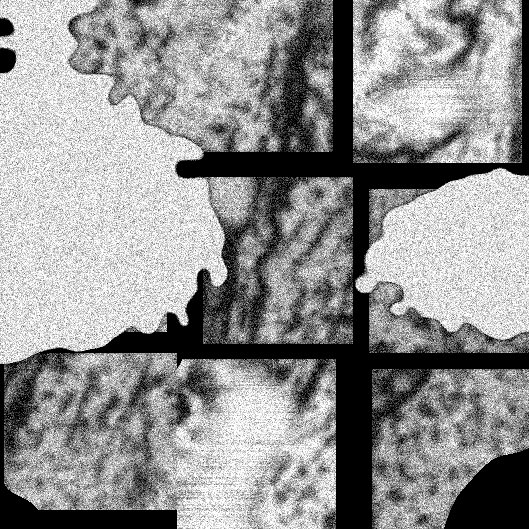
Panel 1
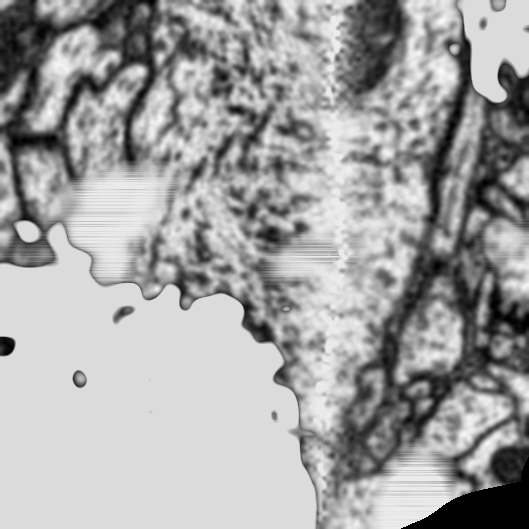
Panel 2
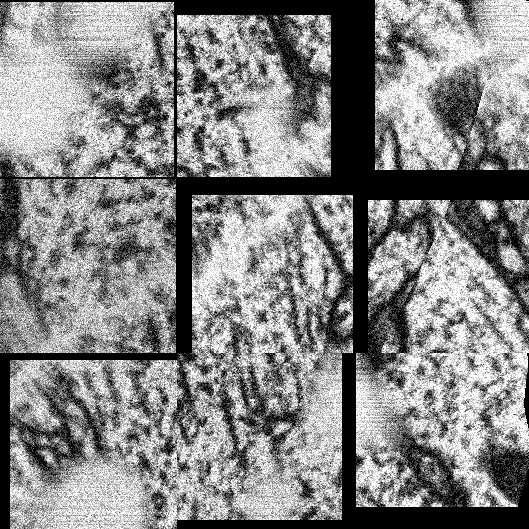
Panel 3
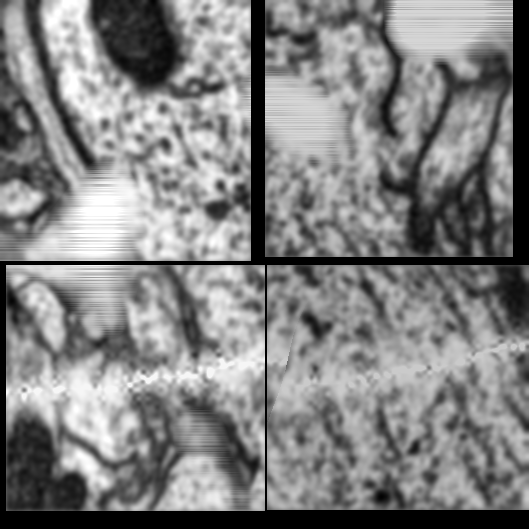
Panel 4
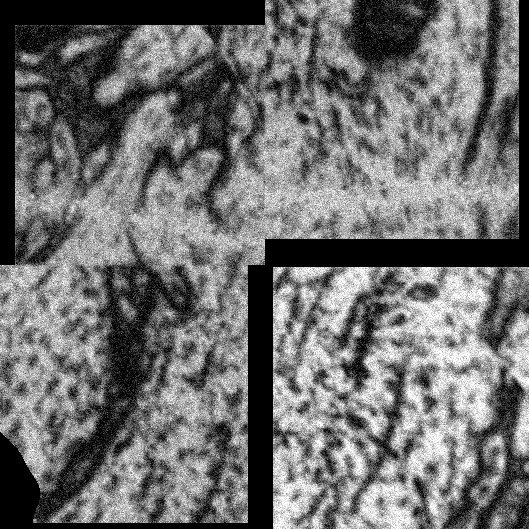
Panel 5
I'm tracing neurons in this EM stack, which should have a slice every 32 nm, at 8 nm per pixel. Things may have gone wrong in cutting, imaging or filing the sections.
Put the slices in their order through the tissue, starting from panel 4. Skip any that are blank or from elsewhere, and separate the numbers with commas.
4, 2, 5, 1, 3

